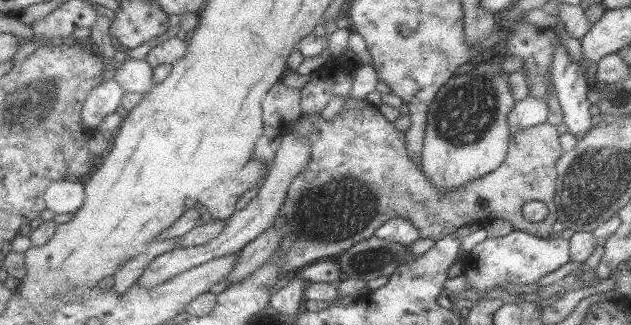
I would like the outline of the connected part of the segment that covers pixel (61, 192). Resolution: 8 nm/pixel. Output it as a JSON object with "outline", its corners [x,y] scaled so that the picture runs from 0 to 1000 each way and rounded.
{"outline":[[[92,554],[78,569],[71,612],[86,658],[120,658],[136,622],[135,569],[120,557]]]}

